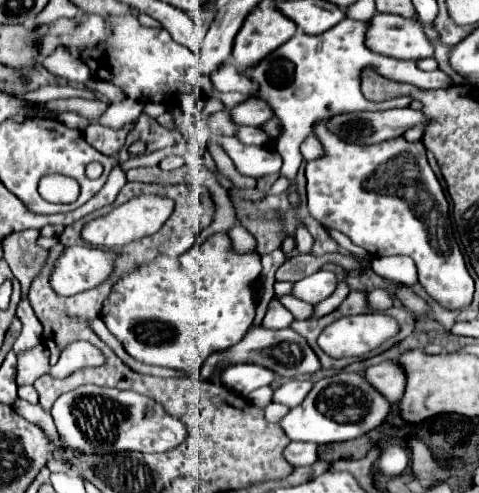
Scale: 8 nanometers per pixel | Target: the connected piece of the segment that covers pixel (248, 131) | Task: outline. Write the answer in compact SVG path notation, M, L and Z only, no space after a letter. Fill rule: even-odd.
M240 126L238 128L238 140L242 144L266 144L268 142L268 134L260 128L252 128L252 126Z

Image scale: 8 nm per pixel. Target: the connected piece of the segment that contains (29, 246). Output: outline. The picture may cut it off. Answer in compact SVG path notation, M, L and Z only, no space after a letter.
M22 230L2 238L4 260L8 262L12 274L20 280L24 294L28 292L32 278L38 274L42 262L48 256L48 250L36 246L36 236L38 230Z

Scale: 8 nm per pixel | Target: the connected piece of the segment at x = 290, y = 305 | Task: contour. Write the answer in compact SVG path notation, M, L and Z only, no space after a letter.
M290 294L288 296L282 296L280 302L282 302L282 306L286 306L294 314L296 320L306 320L312 314L312 304L306 304L306 302L298 300L298 298L292 298Z

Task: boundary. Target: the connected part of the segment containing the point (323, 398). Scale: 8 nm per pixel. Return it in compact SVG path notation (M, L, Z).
M340 372L318 380L304 402L292 408L278 424L290 440L330 444L358 438L380 426L390 412L390 404L372 386L366 384L360 372Z

